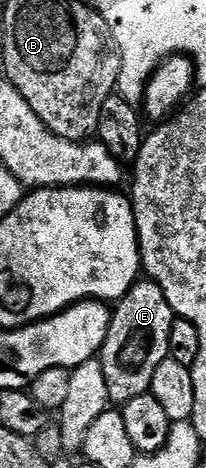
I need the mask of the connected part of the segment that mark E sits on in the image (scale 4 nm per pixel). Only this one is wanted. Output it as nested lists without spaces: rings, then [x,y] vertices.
[[[149,278],[139,279],[130,287],[128,294],[117,301],[100,353],[104,380],[108,382],[110,399],[115,405],[121,406],[132,398],[149,393],[160,362],[170,355],[168,334],[172,334],[175,319],[172,306],[168,306],[168,298],[164,298],[164,290]]]

